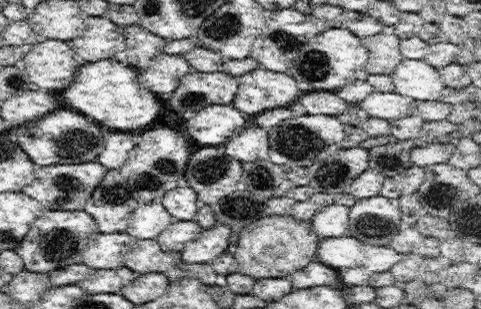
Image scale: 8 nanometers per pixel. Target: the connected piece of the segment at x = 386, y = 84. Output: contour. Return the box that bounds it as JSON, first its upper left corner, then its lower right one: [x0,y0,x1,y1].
[366,57,445,100]

